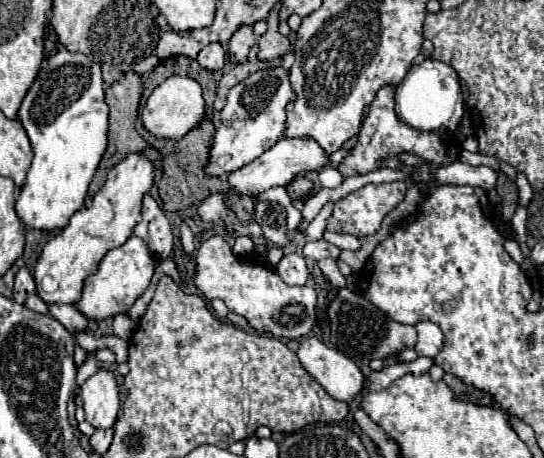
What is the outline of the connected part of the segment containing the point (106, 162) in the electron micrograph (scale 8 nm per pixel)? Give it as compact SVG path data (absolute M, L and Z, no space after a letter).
M127 71L123 73L115 83L111 83L105 91L105 101L109 105L109 147L101 159L101 165L89 185L89 195L87 195L87 201L93 199L93 195L101 189L101 185L105 183L107 179L107 173L111 171L111 167L115 167L121 159L125 159L127 155L131 153L143 153L147 143L145 139L137 133L135 129L135 119L137 119L137 109L139 109L139 99L141 99L141 91L143 91L143 83L141 83L141 77L135 73L135 71Z

